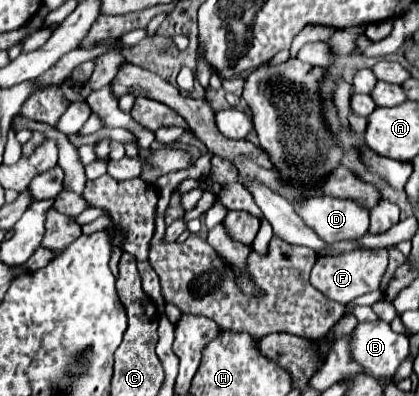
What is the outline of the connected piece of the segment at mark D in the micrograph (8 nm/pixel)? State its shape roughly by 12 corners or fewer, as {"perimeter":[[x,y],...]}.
{"perimeter":[[315,196],[293,204],[327,244],[359,240],[369,210],[355,200]]}

